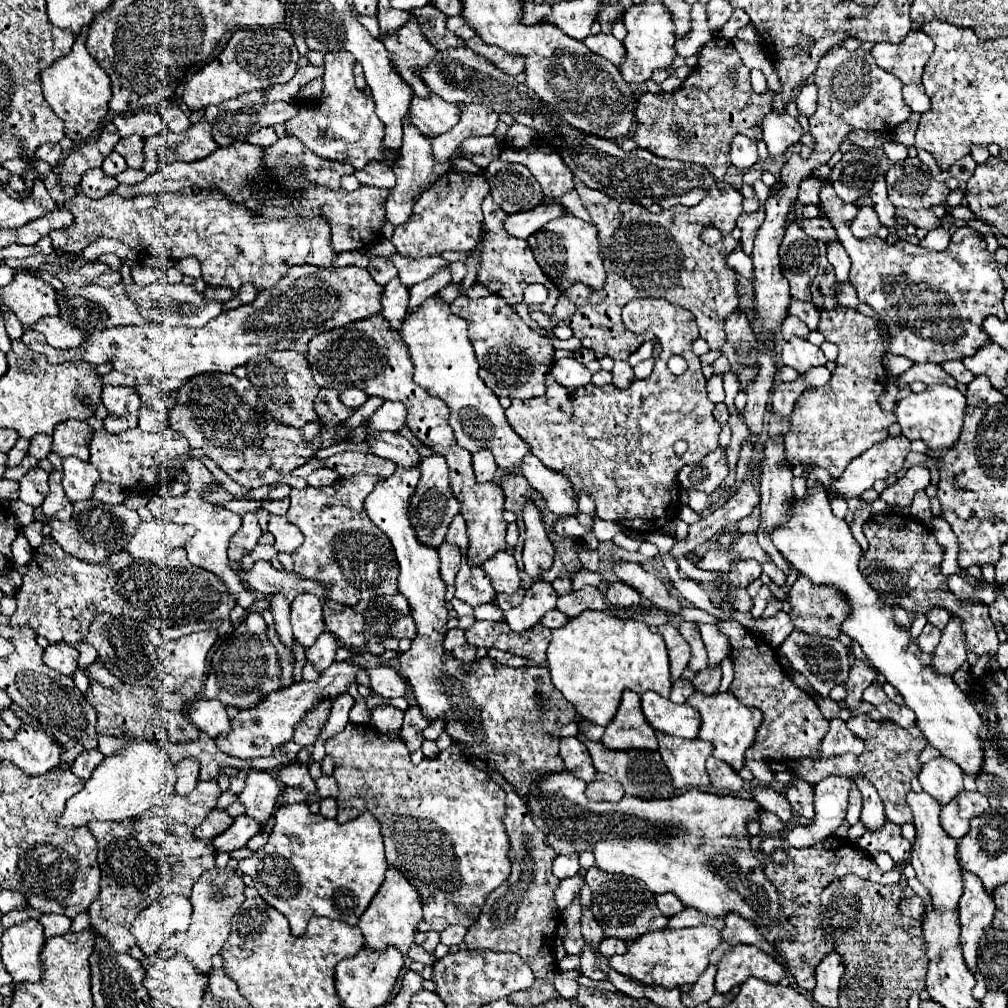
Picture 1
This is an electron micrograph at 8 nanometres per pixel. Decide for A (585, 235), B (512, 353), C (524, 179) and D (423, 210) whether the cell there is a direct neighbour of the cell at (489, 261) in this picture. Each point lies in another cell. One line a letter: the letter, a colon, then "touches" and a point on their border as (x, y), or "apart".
A: touches (541, 268)
B: touches (500, 296)
C: touches (498, 204)
D: touches (482, 209)

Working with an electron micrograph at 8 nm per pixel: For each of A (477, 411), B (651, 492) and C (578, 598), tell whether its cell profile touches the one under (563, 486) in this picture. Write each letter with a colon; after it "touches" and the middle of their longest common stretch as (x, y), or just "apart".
A: touches (522, 461)
B: touches (557, 471)
C: apart

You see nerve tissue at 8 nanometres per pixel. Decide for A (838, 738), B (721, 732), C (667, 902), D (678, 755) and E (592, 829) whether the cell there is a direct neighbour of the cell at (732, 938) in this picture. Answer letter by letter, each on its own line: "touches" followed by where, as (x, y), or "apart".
A: apart
B: apart
C: apart
D: apart
E: touches (740, 916)

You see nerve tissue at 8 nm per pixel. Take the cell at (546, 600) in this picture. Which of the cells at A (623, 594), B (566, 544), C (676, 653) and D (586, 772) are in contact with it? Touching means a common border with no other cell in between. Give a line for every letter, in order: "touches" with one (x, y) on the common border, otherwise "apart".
A: apart
B: touches (545, 580)
C: apart
D: apart

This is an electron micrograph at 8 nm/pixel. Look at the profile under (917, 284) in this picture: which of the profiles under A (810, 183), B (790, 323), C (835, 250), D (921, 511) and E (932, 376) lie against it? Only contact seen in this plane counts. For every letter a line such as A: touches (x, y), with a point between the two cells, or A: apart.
A: touches (820, 191)
B: apart
C: touches (848, 256)
D: apart
E: touches (928, 362)

